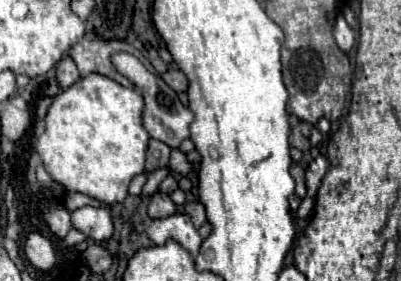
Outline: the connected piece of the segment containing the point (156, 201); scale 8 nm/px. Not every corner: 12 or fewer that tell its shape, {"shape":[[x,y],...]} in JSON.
{"shape":[[156,192],[148,204],[150,218],[168,218],[176,212],[168,194]]}

